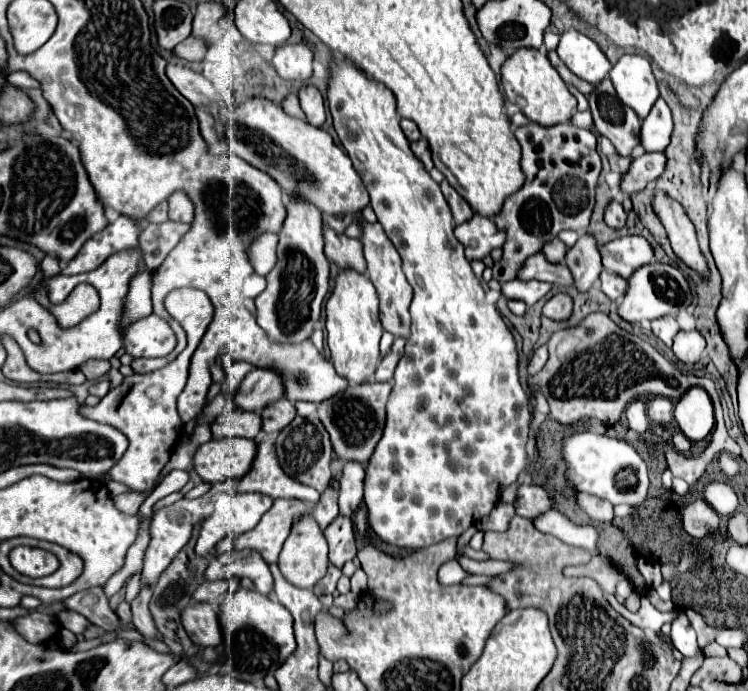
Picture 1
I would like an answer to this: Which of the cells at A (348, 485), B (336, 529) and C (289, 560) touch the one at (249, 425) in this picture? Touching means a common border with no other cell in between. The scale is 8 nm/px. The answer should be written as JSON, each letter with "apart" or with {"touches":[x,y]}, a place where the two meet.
{"A":"apart","B":"apart","C":"apart"}

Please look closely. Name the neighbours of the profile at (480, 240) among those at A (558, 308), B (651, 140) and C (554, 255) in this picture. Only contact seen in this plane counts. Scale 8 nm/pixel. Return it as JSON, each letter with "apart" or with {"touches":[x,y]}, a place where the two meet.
{"A":"apart","B":"apart","C":"apart"}

